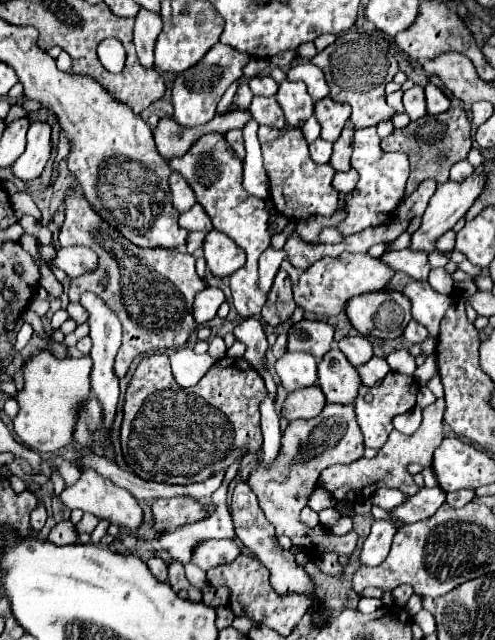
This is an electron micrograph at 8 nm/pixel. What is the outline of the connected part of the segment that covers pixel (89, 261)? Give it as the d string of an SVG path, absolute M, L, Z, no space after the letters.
M56 247L56 257L46 259L48 267L58 267L66 271L72 279L88 269L96 267L98 257L88 247Z

